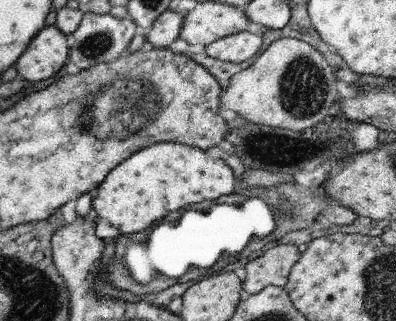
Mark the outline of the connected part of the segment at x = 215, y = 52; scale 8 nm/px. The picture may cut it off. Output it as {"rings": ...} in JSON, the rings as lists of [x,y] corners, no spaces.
{"rings":[[[251,28],[247,32],[227,36],[221,40],[215,40],[205,46],[205,54],[213,60],[225,60],[225,62],[243,62],[249,60],[253,54],[257,54],[261,46],[261,30]]]}

